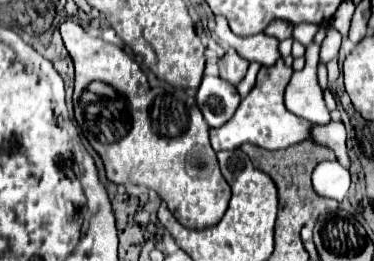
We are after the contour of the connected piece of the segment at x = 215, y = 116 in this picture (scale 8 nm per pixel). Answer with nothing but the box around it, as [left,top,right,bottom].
[197,77,241,127]

